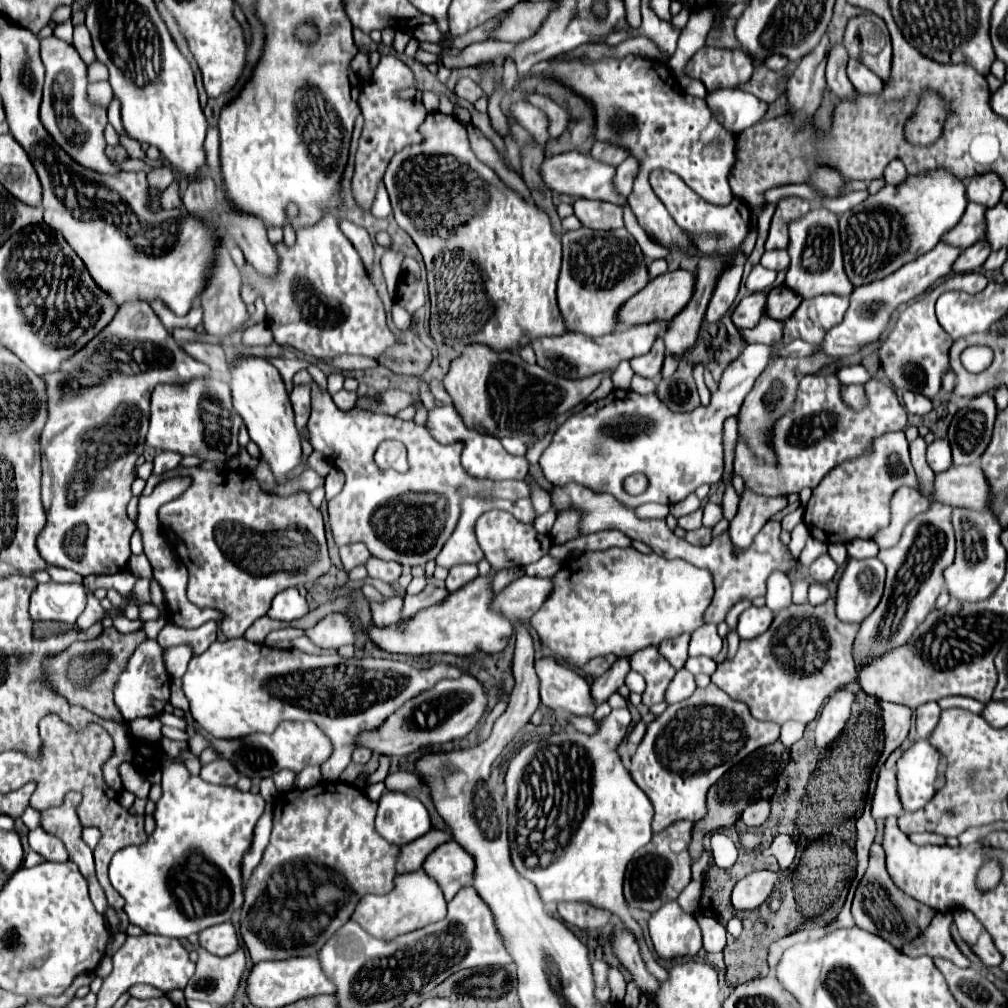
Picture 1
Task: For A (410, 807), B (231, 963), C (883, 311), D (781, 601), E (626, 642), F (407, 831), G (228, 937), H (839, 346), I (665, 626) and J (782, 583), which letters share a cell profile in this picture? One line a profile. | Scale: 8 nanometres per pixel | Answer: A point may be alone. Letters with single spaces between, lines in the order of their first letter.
A F
B
C H
D J
E I
G

